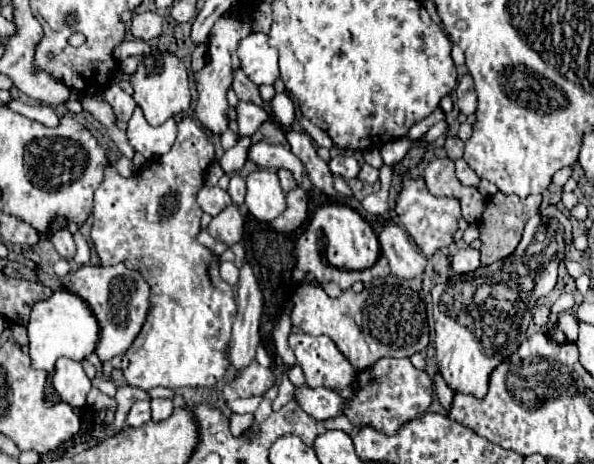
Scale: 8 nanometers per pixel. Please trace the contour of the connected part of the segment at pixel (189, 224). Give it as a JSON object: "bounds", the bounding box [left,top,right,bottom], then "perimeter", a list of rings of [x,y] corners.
{"bounds":[92,117,236,387],"perimeter":[[[182,117],[178,119],[176,143],[168,153],[152,161],[148,167],[136,171],[128,179],[122,177],[114,165],[106,165],[104,181],[94,193],[92,241],[96,245],[100,263],[124,263],[126,267],[140,271],[152,289],[152,309],[148,313],[148,319],[140,335],[134,339],[132,347],[126,351],[130,365],[124,371],[124,377],[130,387],[214,387],[230,367],[226,359],[226,347],[230,343],[232,321],[236,317],[234,289],[220,279],[218,257],[196,241],[202,217],[202,209],[196,203],[196,195],[204,187],[204,173],[212,161],[214,145],[206,131],[200,125],[196,125],[192,117]]]}

